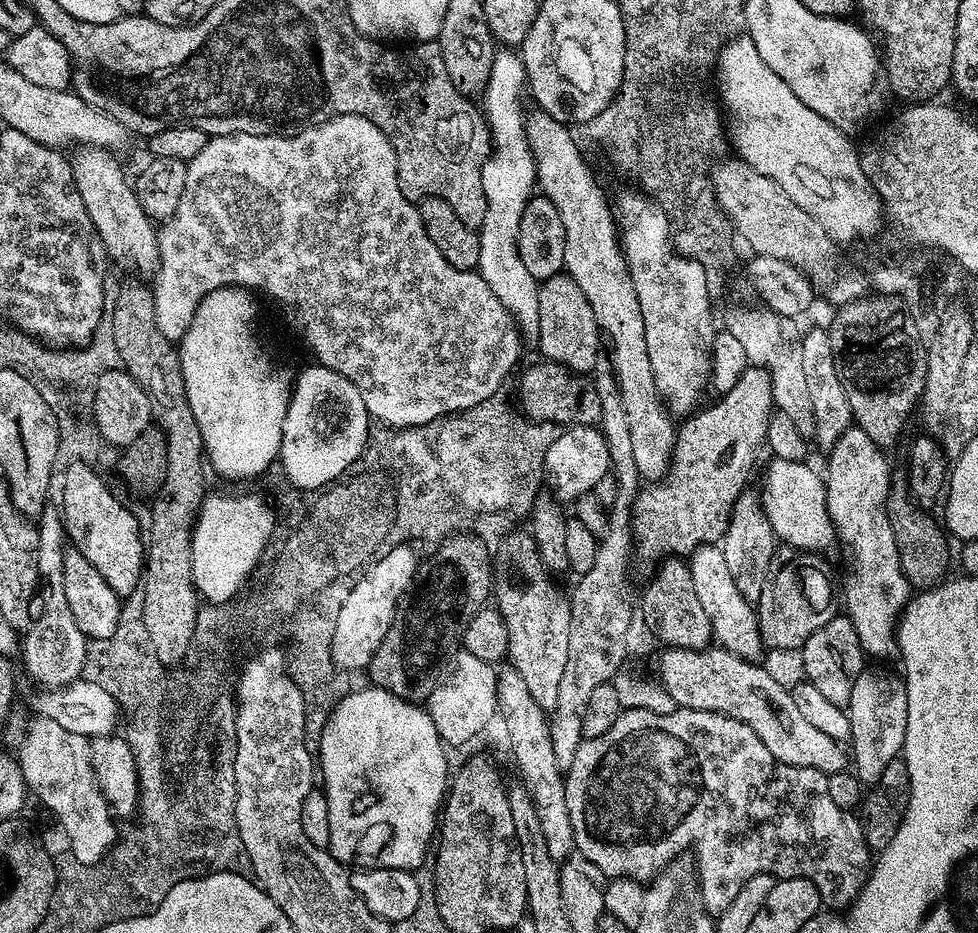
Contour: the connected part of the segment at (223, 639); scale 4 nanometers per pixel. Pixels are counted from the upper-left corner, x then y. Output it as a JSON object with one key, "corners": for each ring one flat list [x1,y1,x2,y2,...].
{"corners":[[380,426,377,429,377,432,375,429,369,435,368,445,364,448,364,453,341,476,333,480,327,488,320,488,320,492,303,492,300,488,285,487,285,492,280,496,280,505,277,503,274,508,276,524,272,527,272,536,260,556,259,564,252,571,250,587,239,598,227,604,214,604,214,650,224,650,227,644,232,644,235,640,240,644,246,643,247,640,262,640,267,634,272,633,290,636,293,648,292,656,290,652,286,660,288,675,302,689,305,697,312,698,312,696,317,696,320,700,329,700,329,705,332,706,335,706,340,697,348,695,350,691,350,685,348,685,349,673,337,668,332,657,334,626,338,622,338,610,342,610,346,598,350,598,350,590,354,590,357,582,379,560,386,558,386,554,390,554,390,550,394,550,399,544,412,540,432,540,431,542,436,542,449,531,449,529,447,530,448,526,450,527,448,520,447,522,436,520,438,510,442,510,442,500,438,498,438,486,436,486,436,476,434,476,434,460,432,460,428,448,424,446,424,442,418,438,416,430,413,428,389,428,387,426]]}

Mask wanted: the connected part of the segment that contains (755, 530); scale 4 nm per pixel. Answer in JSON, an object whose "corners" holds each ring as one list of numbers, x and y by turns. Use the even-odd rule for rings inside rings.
{"corners":[[752,490,744,491,732,508,720,545,730,576,735,579,736,589,753,602,759,601,763,588,765,591,772,568,770,562,774,556,774,542,776,543,776,535,769,519,766,518,759,495]]}

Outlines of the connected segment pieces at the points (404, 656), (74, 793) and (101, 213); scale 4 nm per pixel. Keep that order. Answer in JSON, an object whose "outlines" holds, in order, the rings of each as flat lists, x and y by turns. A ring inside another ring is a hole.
{"outlines":[[[449,535,433,547,437,548,425,560,423,557,419,561,412,587,400,599,400,607,396,610,390,630,386,630,382,646,378,646,374,658,367,666,366,675,372,679,369,681,375,687,393,692,404,700,424,702,440,683,450,661,461,647,466,626,472,621,474,614,489,603,490,593,494,588,494,560,490,555,490,548,488,552,487,546,483,544,485,541,479,535,471,535]],[[36,718,33,724,31,721,25,727,24,741,18,746,18,763,27,791,31,795,33,792,56,815,68,839,67,851,80,864,98,863,118,839,117,821,94,778,94,768,90,766,89,743,89,737,73,734,58,726,58,722]],[[80,146,71,153,70,163,74,174,74,186,78,194,82,194,82,206,86,206,86,214,90,214,90,222,94,230,99,234,101,242,104,243,104,251,108,253,109,261,120,268,126,268,130,272,137,272,137,277,148,278,155,273,160,266,160,238,154,221,145,214,136,197,135,187,124,177,120,169,117,157,106,148,89,148]]]}

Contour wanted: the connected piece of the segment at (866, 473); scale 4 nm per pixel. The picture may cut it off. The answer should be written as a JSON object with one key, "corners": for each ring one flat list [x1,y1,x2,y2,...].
{"corners":[[853,426,843,432,827,456,828,464,824,469,827,510,836,527,839,543,844,543,852,559,846,615,854,630,858,630,858,642,864,653,869,657,877,656,880,659,877,661,884,662,887,656,897,655,896,626,914,592,899,564,898,547,887,517,892,481,887,455,864,430]]}

